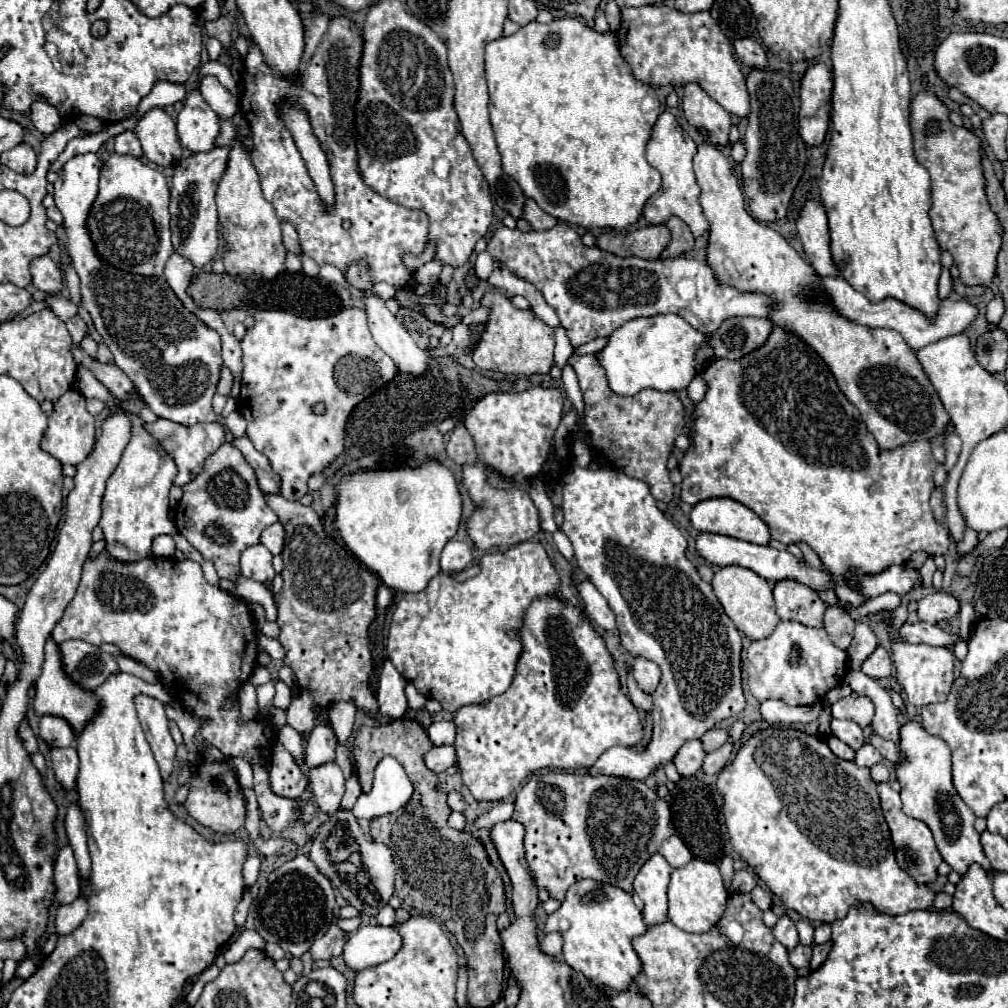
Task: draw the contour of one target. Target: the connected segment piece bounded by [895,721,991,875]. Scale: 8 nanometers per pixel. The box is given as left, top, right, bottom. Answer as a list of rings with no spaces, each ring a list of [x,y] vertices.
[[[907,721],[901,727],[899,747],[901,747],[901,763],[895,769],[895,773],[897,779],[901,781],[903,811],[909,817],[923,821],[931,829],[943,861],[949,863],[953,871],[965,875],[971,863],[979,863],[985,871],[991,871],[989,859],[985,857],[979,843],[979,833],[973,829],[975,815],[963,803],[963,799],[957,795],[951,783],[951,751],[947,743],[939,737],[929,735],[919,723]]]

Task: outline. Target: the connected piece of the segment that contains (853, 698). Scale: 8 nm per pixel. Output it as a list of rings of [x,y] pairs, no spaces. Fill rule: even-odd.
[[[851,693],[849,697],[839,699],[839,701],[831,707],[831,713],[833,713],[833,717],[837,717],[837,719],[851,719],[851,721],[855,721],[861,729],[865,729],[865,727],[873,721],[875,707],[873,707],[871,699],[867,699],[867,695]]]

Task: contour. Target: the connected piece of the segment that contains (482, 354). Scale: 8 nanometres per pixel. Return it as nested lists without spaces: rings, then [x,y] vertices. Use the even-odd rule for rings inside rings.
[[[497,291],[485,293],[481,305],[489,307],[489,319],[471,355],[479,369],[499,371],[505,375],[545,375],[551,371],[555,339],[549,325],[545,325],[531,309],[517,309],[507,295]]]

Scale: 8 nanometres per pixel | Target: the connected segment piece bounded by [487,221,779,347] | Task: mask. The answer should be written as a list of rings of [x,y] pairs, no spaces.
[[[563,221],[555,226],[533,229],[531,233],[523,233],[519,229],[511,231],[499,227],[487,251],[513,275],[533,283],[543,293],[545,301],[555,309],[573,347],[585,345],[597,337],[607,337],[629,319],[665,313],[675,313],[705,337],[713,337],[719,325],[729,317],[771,319],[771,313],[779,305],[767,293],[743,293],[737,287],[719,283],[715,271],[697,259],[677,257],[645,261],[639,257],[617,257],[599,247],[585,247],[581,237]]]

